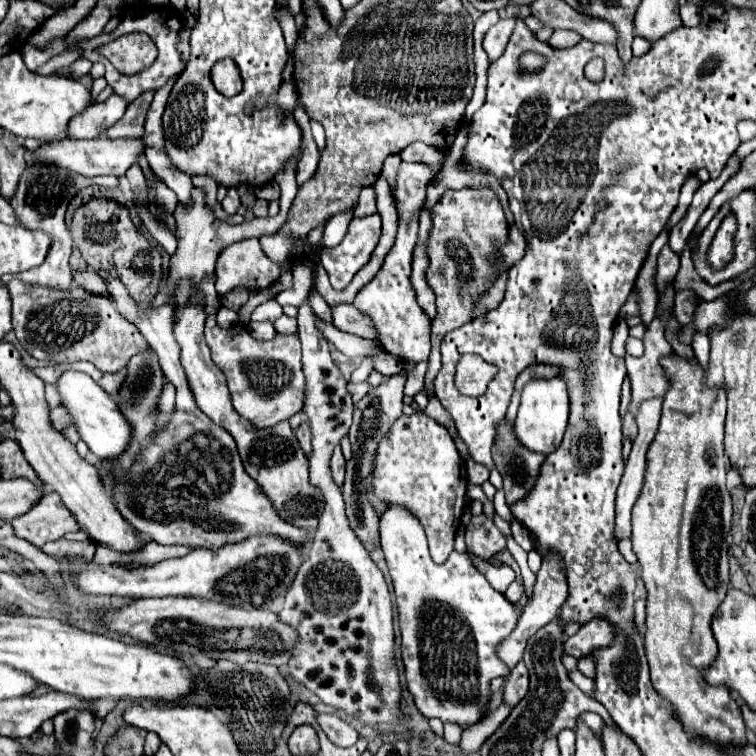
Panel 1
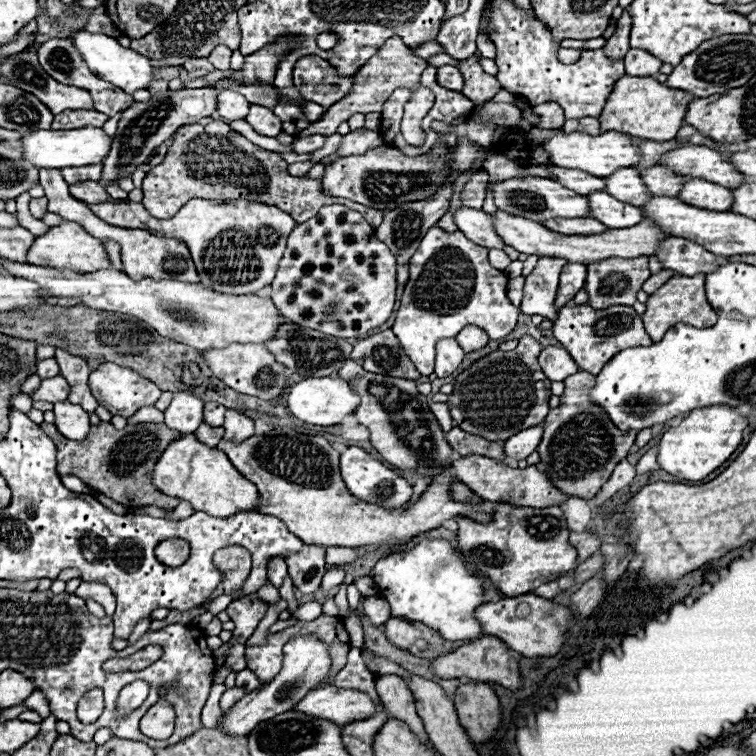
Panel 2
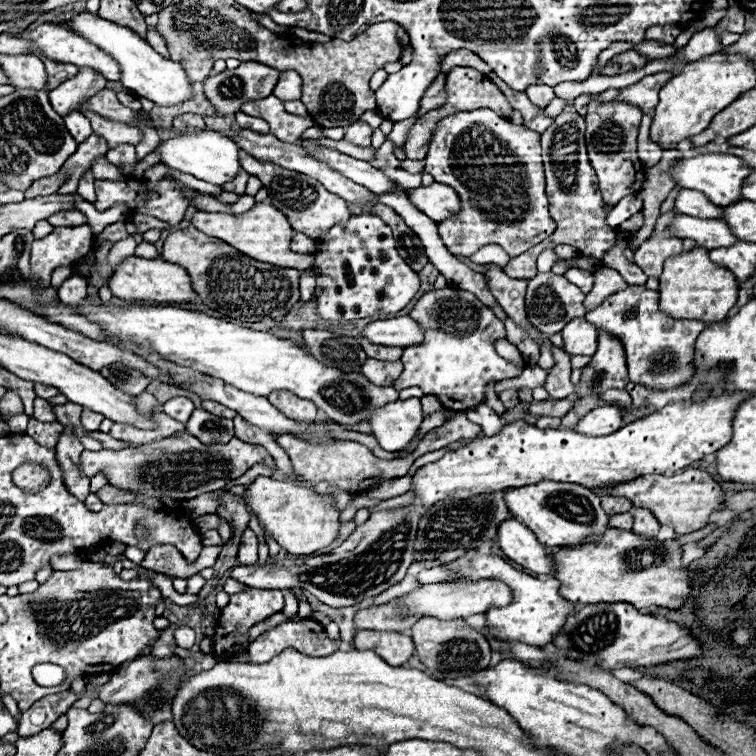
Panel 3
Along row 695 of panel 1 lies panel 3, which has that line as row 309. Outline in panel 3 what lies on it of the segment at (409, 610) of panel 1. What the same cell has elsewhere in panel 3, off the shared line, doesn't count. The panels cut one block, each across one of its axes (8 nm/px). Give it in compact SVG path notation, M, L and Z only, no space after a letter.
M432 288L414 304L408 316L422 326L424 342L404 348L404 372L394 382L396 390L418 386L424 394L436 396L444 408L466 410L482 404L488 382L520 376L522 368L500 358L494 350L494 340L506 336L504 324L474 294L456 288Z

